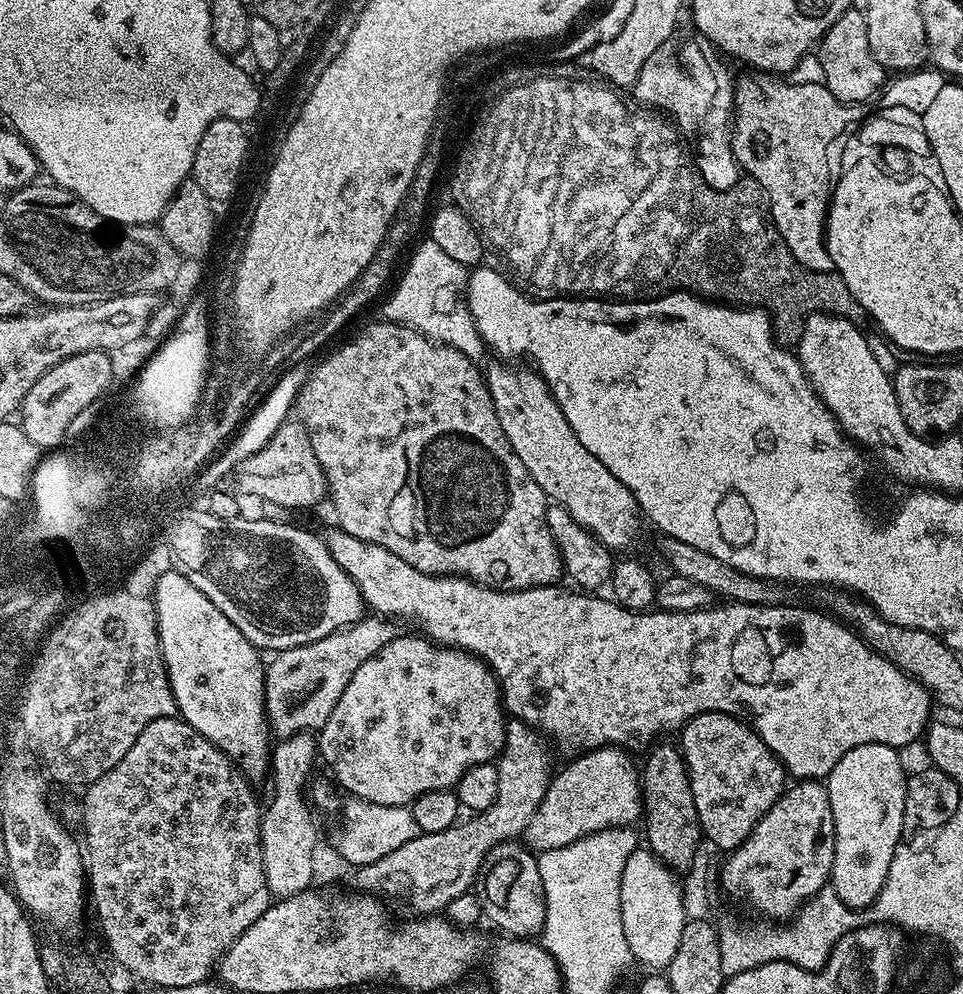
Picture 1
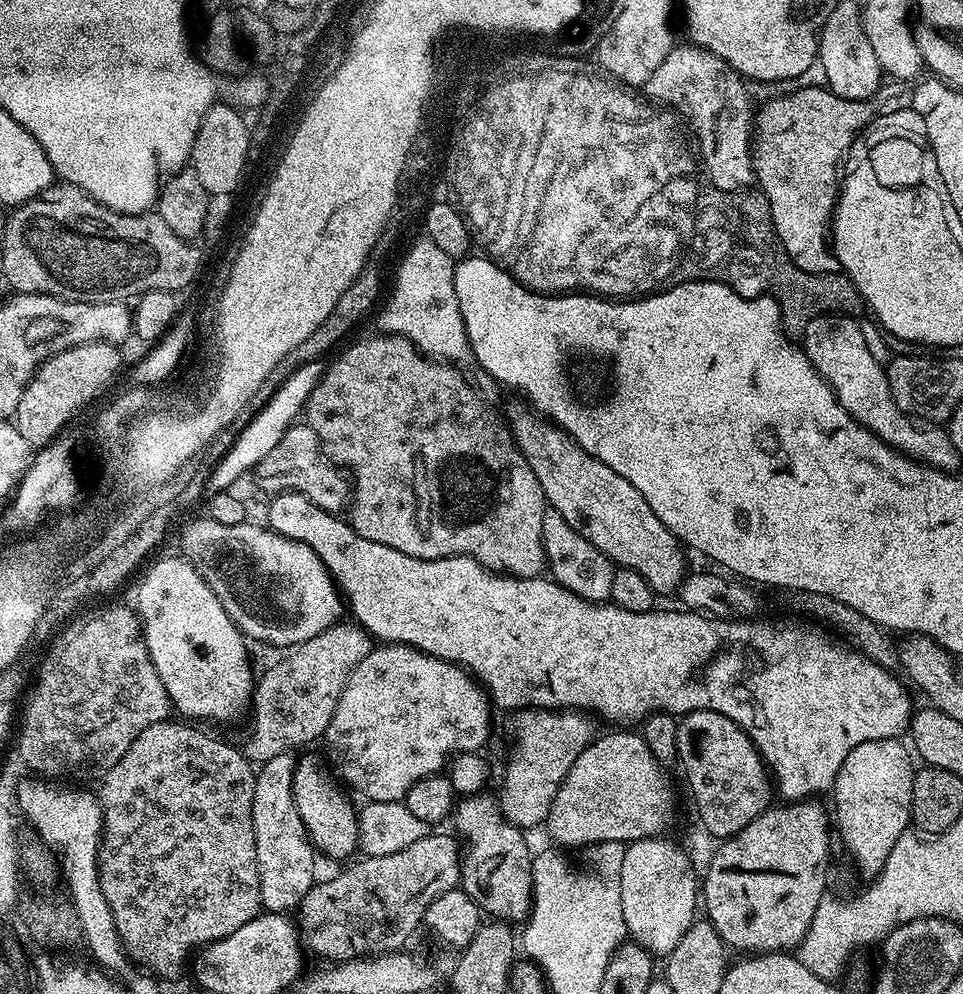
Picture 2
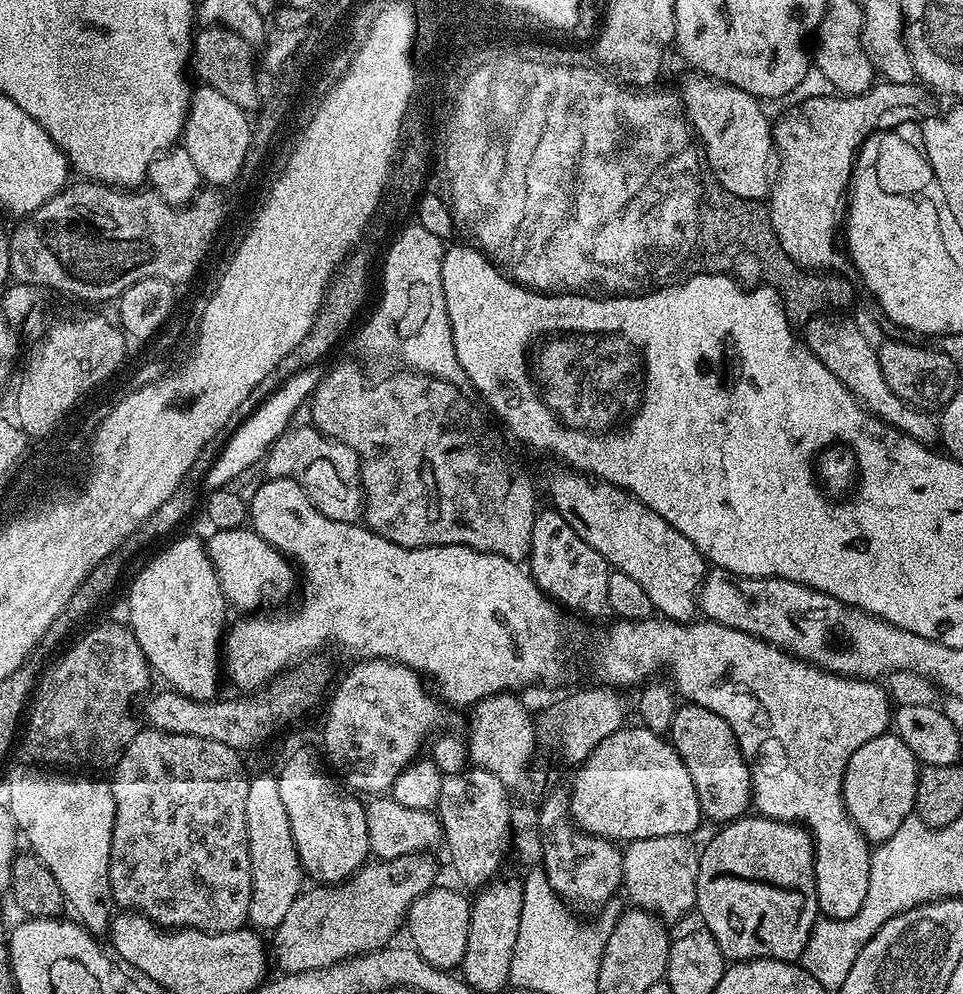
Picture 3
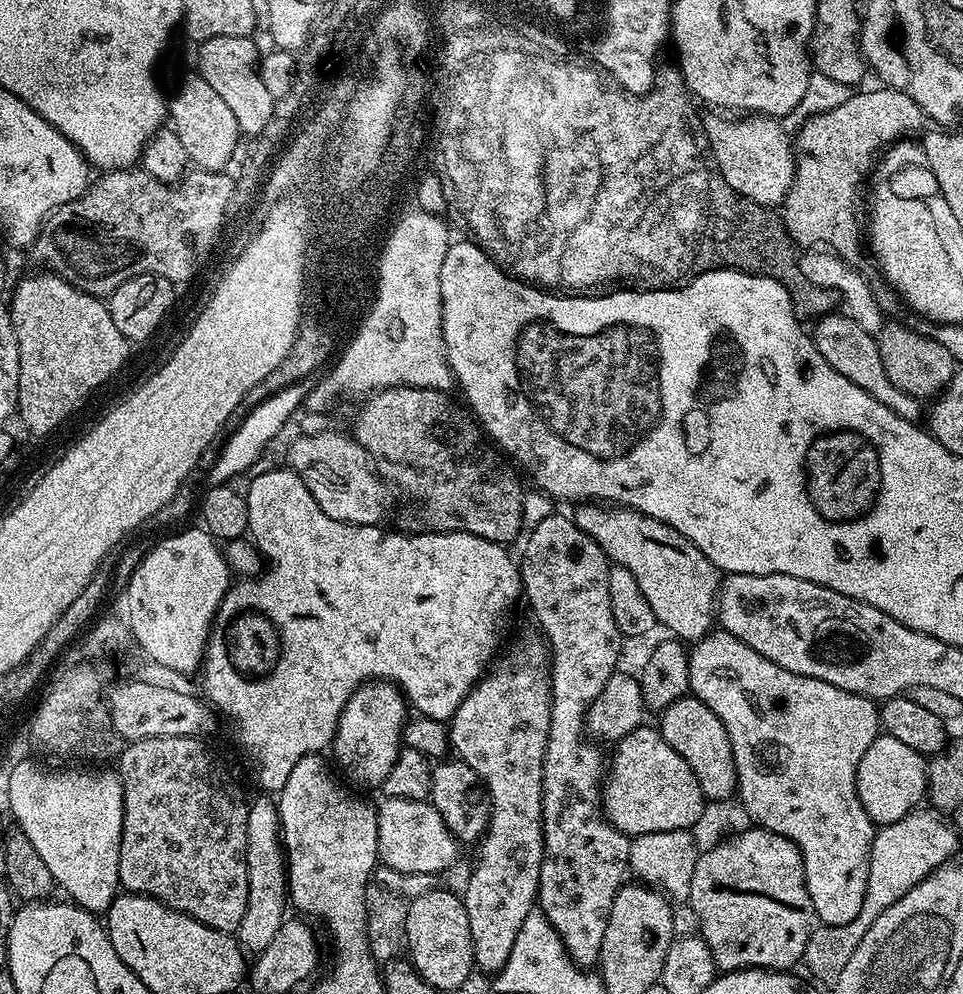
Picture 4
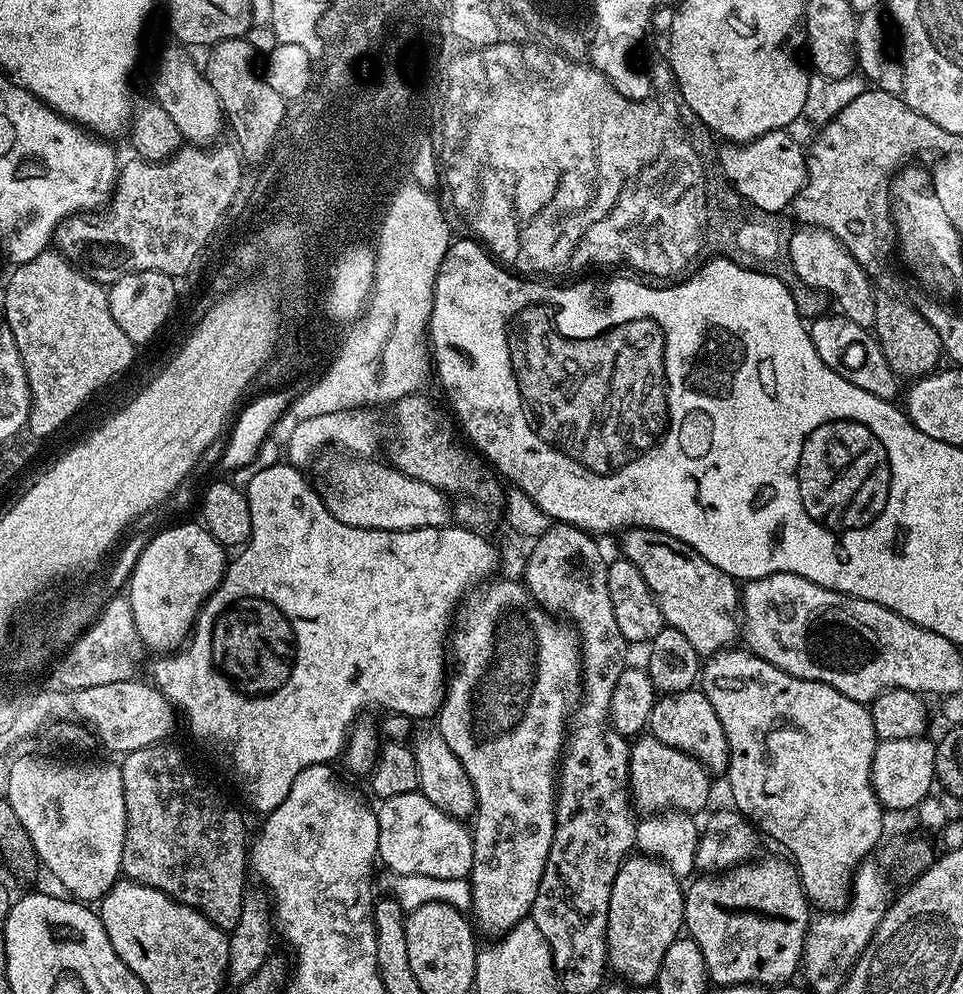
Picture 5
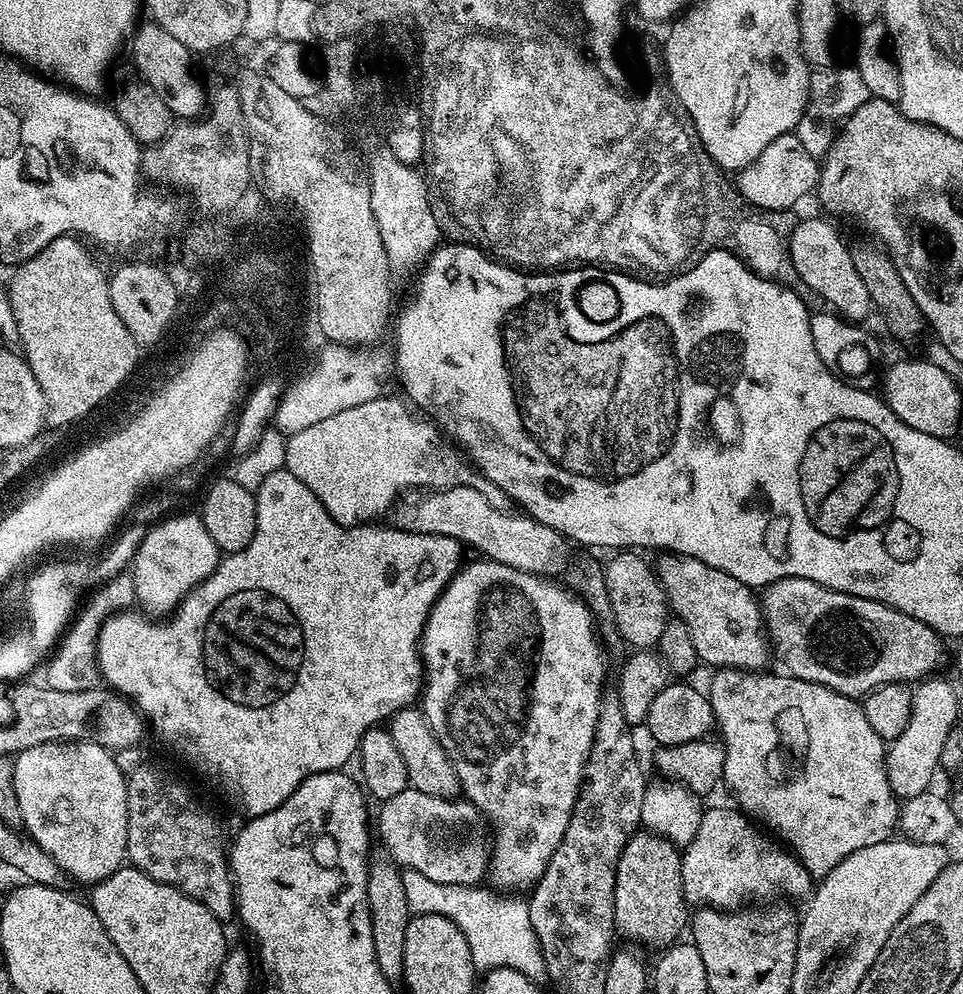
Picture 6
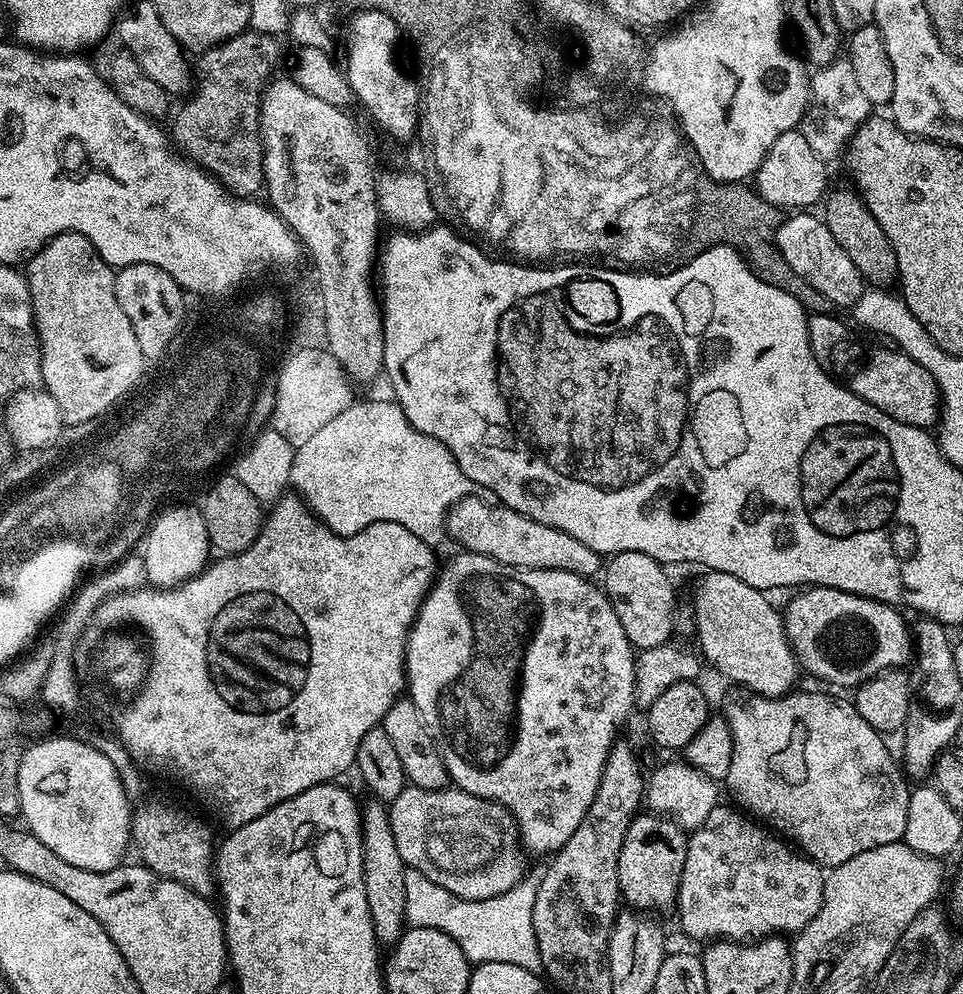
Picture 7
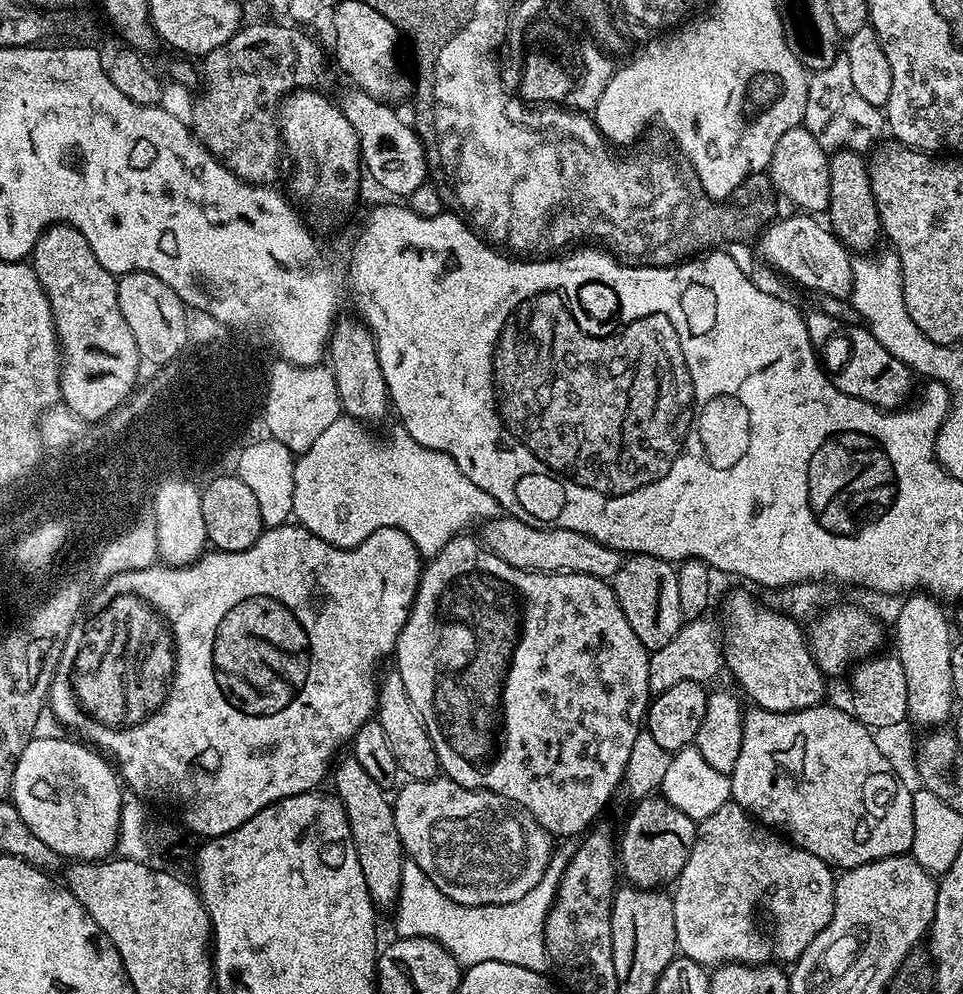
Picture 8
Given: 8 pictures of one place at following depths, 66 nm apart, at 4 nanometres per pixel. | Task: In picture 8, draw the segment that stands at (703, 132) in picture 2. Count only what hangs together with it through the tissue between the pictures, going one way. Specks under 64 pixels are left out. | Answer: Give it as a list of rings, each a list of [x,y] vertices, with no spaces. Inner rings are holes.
[[[803,126],[786,130],[782,138],[778,138],[778,146],[774,146],[772,162],[766,171],[772,178],[772,186],[781,197],[784,196],[792,204],[797,204],[797,209],[808,214],[824,214],[828,211],[830,202],[830,170],[828,169],[829,153],[814,140],[814,134],[807,131]]]

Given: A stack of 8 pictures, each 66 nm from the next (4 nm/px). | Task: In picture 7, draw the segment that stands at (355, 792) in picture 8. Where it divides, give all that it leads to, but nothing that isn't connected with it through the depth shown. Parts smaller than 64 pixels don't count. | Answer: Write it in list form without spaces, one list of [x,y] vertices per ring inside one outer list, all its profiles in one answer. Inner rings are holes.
[[[372,798],[369,799],[369,804],[366,803],[360,809],[360,837],[362,838],[362,882],[366,886],[366,906],[370,906],[370,922],[374,926],[374,934],[376,935],[377,941],[381,945],[391,946],[399,942],[400,935],[403,934],[406,927],[406,874],[404,869],[406,865],[402,862],[402,854],[398,854],[398,846],[394,842],[394,830],[390,830],[390,818],[388,817],[388,808],[385,807],[381,801]]]

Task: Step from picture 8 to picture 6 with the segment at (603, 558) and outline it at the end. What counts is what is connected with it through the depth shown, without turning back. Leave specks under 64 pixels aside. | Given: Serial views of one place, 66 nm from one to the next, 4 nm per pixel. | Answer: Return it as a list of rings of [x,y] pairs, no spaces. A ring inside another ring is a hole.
[[[455,484],[453,488],[404,494],[391,509],[391,523],[403,532],[429,532],[454,538],[462,546],[468,547],[469,544],[481,557],[502,566],[514,566],[514,570],[556,576],[556,573],[563,573],[567,569],[570,544],[563,534],[527,514],[515,516],[512,512],[503,512],[495,508],[484,495],[481,489],[461,484]]]

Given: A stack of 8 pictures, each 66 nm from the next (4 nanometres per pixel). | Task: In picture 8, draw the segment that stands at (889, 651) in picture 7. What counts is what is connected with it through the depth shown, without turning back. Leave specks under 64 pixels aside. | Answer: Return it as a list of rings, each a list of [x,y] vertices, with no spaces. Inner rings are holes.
[[[843,602],[819,613],[807,625],[806,635],[814,662],[828,678],[840,676],[844,671],[845,675],[853,667],[854,662],[864,662],[875,657],[883,649],[880,647],[884,644],[883,626],[866,609]]]

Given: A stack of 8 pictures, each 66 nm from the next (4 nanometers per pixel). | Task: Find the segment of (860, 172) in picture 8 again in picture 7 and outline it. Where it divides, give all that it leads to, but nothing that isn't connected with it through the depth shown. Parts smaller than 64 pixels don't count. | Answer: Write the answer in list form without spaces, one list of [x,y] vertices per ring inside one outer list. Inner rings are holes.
[[[833,187],[827,193],[822,204],[822,209],[824,208],[824,212],[822,211],[823,222],[830,230],[830,234],[834,234],[834,242],[838,242],[838,246],[842,246],[842,250],[846,250],[850,262],[854,262],[854,266],[858,266],[861,276],[869,285],[895,285],[898,280],[896,252],[892,248],[890,238],[886,238],[882,226],[878,226],[878,218],[874,218],[874,214],[870,214],[870,210],[864,204],[864,197],[856,191],[855,187],[847,187]]]

